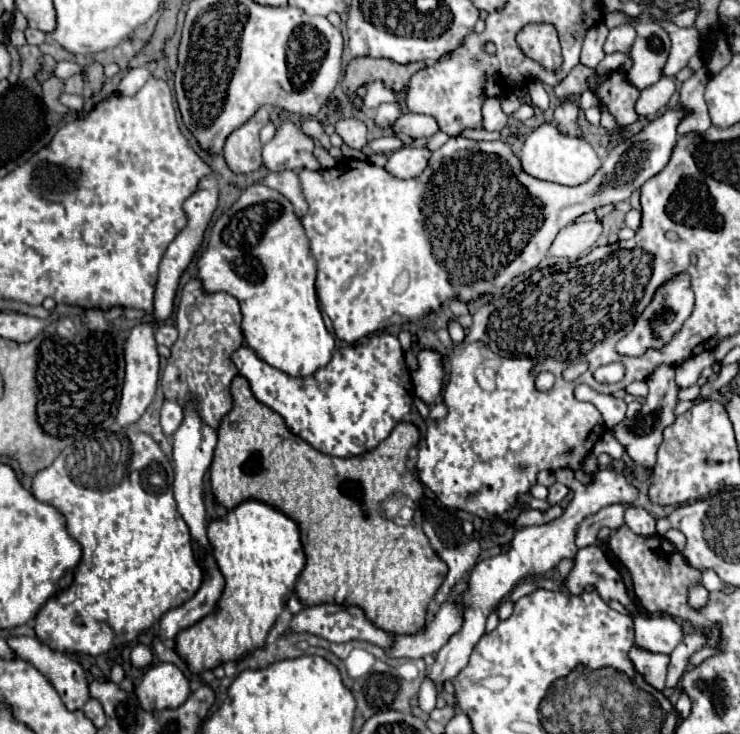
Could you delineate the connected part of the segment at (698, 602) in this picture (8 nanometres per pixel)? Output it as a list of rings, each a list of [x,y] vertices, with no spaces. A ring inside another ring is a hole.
[[[695,586],[690,589],[690,594],[688,594],[688,602],[690,602],[690,606],[694,606],[694,608],[700,608],[700,606],[704,606],[708,602],[708,596],[705,595],[705,591],[703,590],[703,586]]]

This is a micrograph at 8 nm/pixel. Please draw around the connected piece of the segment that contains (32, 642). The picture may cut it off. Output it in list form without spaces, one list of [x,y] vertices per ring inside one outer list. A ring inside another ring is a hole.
[[[10,636],[10,638],[6,638],[6,642],[16,652],[16,656],[20,656],[22,660],[30,662],[32,666],[36,666],[54,684],[54,688],[58,690],[58,694],[60,694],[60,698],[62,698],[62,702],[66,704],[68,710],[76,710],[76,708],[82,708],[86,704],[86,700],[90,698],[88,678],[86,678],[86,670],[78,662],[74,662],[66,654],[60,654],[60,652],[48,648],[38,638],[30,638],[30,636]]]

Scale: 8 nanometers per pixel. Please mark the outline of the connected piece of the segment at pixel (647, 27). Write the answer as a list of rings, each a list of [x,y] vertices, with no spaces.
[[[612,12],[606,16],[606,26],[632,24],[636,30],[636,40],[632,46],[634,66],[628,70],[628,80],[644,90],[660,80],[660,70],[670,52],[670,36],[658,22],[632,20],[624,12]]]

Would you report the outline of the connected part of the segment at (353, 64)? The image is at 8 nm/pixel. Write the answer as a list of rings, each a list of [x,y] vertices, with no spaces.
[[[354,58],[348,62],[342,88],[348,94],[354,94],[354,90],[366,82],[382,80],[386,86],[390,86],[394,92],[400,92],[406,88],[410,76],[420,70],[420,62],[412,64],[396,64],[388,58]]]

